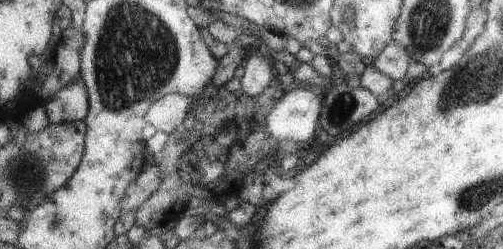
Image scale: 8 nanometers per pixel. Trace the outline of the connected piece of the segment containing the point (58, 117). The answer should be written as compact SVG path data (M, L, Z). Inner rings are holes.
M82 79L74 81L42 104L51 124L83 120L90 108L87 86Z

